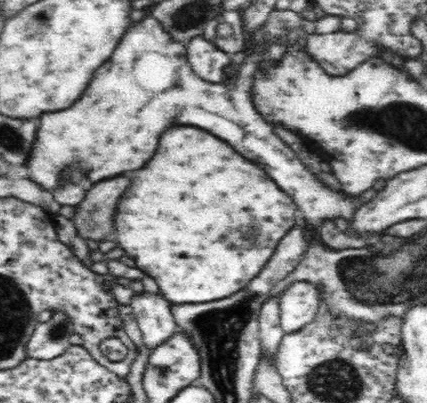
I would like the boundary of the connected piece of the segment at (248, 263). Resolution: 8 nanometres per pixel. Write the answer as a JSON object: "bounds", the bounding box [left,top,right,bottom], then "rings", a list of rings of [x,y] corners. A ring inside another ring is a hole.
{"bounds":[116,126,298,304],"rings":[[[178,126],[174,130],[166,130],[166,134],[162,134],[162,138],[158,142],[158,150],[156,150],[154,158],[150,162],[146,162],[146,166],[142,170],[128,172],[126,176],[130,178],[130,188],[124,192],[122,200],[118,202],[118,212],[116,212],[116,230],[122,234],[122,240],[118,240],[118,242],[124,248],[124,252],[130,258],[134,258],[136,268],[144,270],[150,278],[154,278],[156,284],[160,286],[159,292],[162,292],[162,297],[173,304],[196,304],[220,300],[220,298],[226,298],[226,296],[242,290],[267,266],[270,258],[274,255],[274,250],[279,246],[279,242],[298,224],[298,211],[297,207],[293,205],[292,198],[280,190],[276,184],[272,184],[270,178],[266,180],[266,172],[260,166],[256,166],[250,160],[246,160],[244,156],[240,156],[232,146],[228,146],[214,134],[206,134],[206,130],[194,130],[194,126],[186,126],[186,128]]]}

